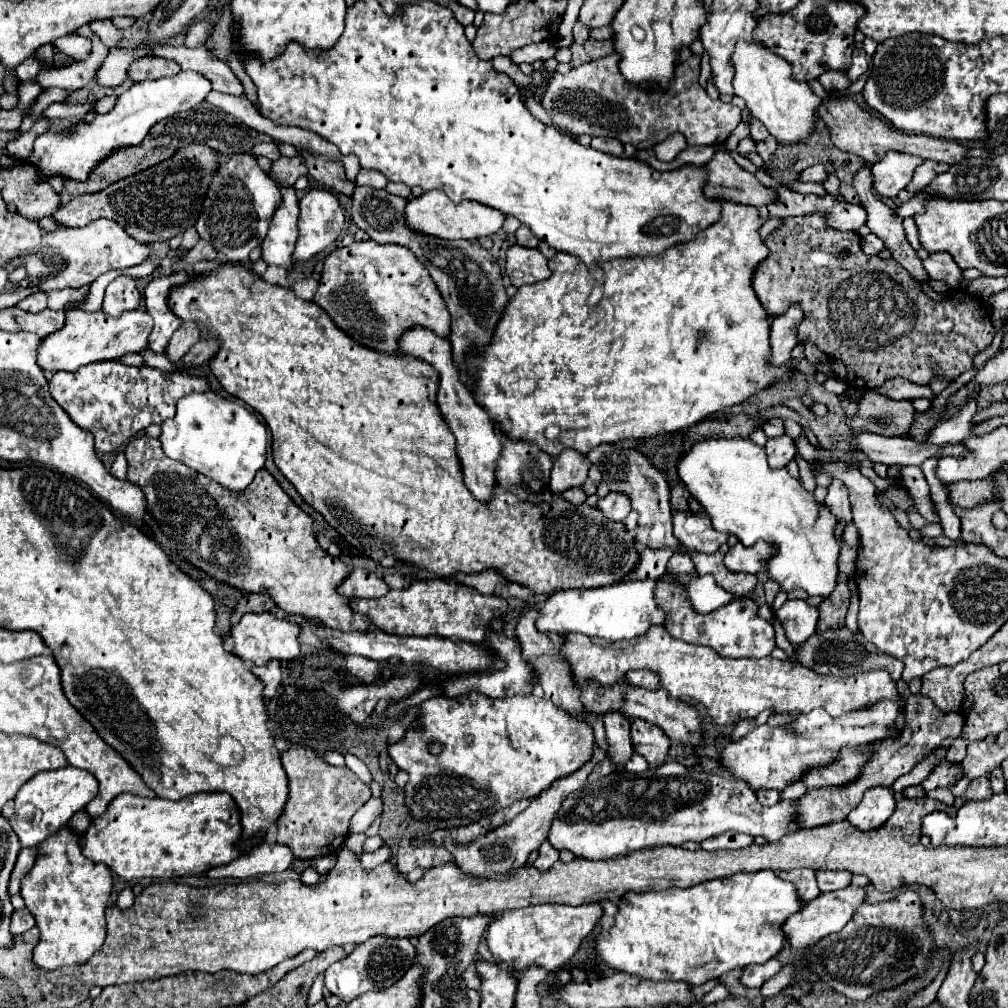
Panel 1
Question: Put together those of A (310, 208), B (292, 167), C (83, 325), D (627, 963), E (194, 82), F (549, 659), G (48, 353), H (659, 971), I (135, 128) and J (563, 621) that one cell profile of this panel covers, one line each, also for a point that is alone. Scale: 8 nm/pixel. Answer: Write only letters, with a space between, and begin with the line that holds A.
A
B
C G
D H
E I
F
J

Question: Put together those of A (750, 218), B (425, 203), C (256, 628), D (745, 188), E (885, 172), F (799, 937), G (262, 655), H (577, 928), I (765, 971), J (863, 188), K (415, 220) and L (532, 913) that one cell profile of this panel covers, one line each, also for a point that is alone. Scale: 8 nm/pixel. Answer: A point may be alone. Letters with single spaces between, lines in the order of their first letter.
A
B K
C G
D
E
F
H L
I
J

